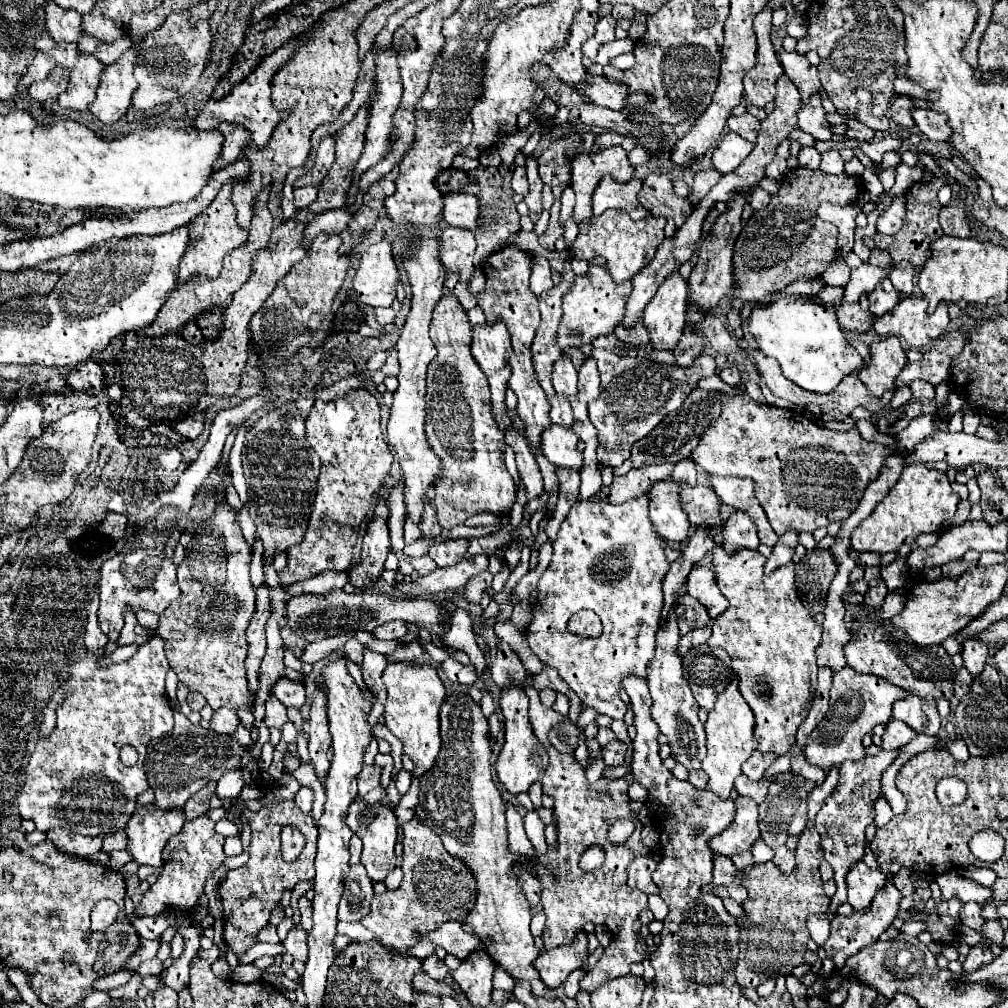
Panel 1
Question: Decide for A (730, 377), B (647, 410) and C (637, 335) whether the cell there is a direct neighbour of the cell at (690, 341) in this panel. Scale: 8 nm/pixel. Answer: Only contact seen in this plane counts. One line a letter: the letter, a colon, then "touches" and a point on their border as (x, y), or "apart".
A: apart
B: touches (689, 365)
C: apart

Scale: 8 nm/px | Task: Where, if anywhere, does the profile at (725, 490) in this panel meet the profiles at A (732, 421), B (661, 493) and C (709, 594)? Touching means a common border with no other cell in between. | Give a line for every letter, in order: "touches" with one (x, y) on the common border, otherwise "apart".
A: touches (756, 497)
B: apart
C: apart

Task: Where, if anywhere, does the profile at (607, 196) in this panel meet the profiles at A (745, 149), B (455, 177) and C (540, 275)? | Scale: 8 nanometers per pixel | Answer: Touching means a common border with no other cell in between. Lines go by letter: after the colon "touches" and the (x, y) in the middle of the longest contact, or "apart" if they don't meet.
A: apart
B: apart
C: apart

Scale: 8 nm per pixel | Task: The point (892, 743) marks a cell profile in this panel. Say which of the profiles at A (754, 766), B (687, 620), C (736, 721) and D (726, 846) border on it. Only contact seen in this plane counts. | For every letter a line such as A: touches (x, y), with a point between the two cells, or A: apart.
A: apart
B: apart
C: apart
D: apart

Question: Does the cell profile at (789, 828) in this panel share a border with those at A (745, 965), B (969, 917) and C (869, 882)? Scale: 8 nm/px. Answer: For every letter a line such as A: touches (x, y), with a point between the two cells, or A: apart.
A: touches (781, 870)
B: apart
C: apart

